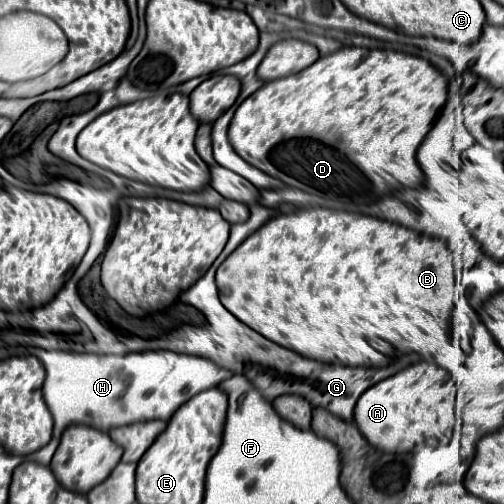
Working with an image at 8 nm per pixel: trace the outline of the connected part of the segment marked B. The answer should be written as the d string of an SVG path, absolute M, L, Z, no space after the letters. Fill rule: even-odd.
M308 207L308 209L298 209L294 213L280 213L266 221L258 231L254 231L234 253L230 253L224 263L216 271L216 285L220 293L222 305L238 317L242 323L264 335L266 339L292 349L304 357L316 359L316 361L326 361L334 365L350 365L350 367L386 367L394 357L400 353L412 353L414 345L418 349L418 341L426 341L428 333L430 337L438 339L438 333L434 331L446 331L450 329L450 311L452 311L452 301L454 301L454 265L452 265L452 251L448 249L448 243L436 237L422 235L412 229L406 229L402 225L360 215L360 213L348 213L348 211L334 211L334 209L324 209L324 207Z

